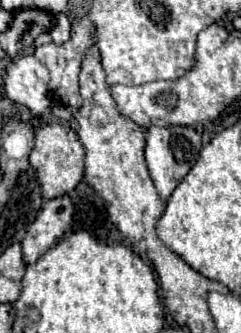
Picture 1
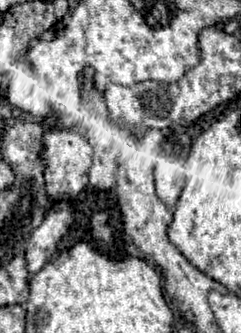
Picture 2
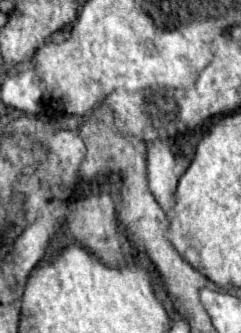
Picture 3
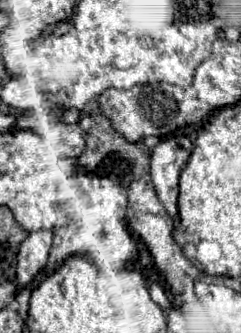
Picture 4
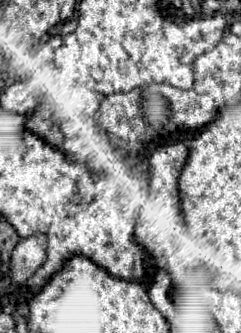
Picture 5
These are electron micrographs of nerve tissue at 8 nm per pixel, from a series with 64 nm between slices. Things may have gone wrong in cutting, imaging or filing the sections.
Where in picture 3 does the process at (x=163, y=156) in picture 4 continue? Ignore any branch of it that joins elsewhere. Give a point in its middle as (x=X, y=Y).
(x=168, y=158)

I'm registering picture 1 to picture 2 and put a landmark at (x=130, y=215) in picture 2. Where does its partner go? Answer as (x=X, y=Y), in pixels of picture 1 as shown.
(x=126, y=210)

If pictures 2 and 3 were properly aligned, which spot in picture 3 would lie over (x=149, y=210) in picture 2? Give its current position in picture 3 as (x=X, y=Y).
(x=142, y=207)

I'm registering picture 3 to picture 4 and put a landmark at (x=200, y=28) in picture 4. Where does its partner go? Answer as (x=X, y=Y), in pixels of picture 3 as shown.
(x=205, y=31)

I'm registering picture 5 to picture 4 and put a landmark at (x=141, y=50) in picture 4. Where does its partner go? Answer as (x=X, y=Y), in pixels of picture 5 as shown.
(x=139, y=52)

